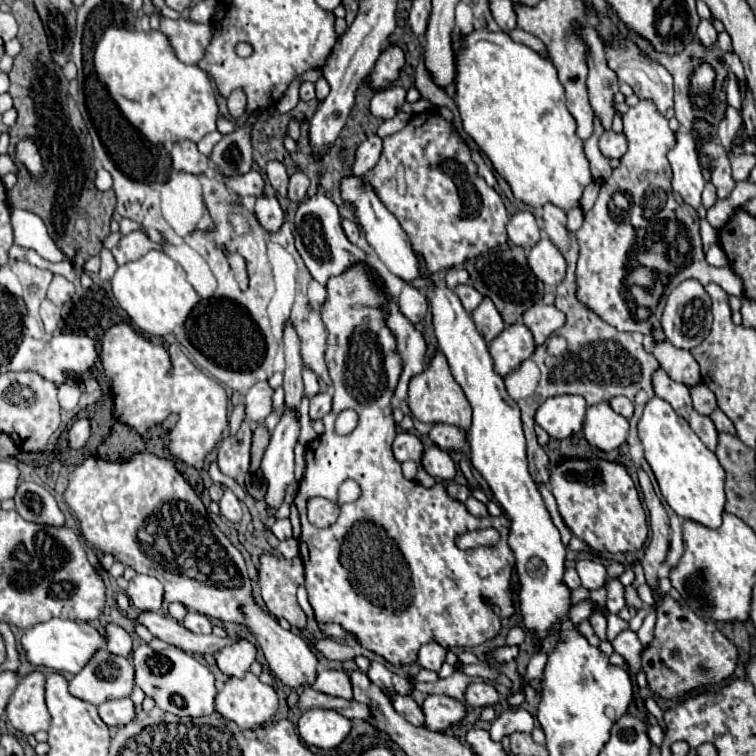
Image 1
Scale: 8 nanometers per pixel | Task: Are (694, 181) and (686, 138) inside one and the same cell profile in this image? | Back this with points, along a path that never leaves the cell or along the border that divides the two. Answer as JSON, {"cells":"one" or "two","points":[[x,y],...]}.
{"cells":"one","points":[[685,160]]}

